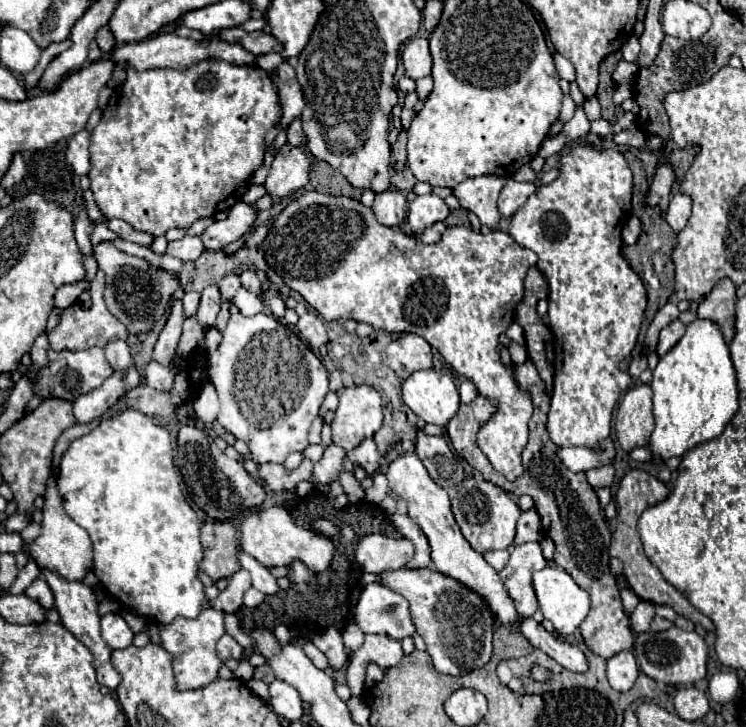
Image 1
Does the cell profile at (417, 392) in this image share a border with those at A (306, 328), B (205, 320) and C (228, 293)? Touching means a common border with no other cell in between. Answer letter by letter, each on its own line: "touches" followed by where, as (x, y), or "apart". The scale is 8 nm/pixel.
A: apart
B: apart
C: apart

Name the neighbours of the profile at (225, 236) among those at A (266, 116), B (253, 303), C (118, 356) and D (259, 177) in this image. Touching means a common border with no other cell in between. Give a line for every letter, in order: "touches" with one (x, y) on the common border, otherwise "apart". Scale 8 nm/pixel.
A: touches (234, 204)
B: apart
C: apart
D: apart

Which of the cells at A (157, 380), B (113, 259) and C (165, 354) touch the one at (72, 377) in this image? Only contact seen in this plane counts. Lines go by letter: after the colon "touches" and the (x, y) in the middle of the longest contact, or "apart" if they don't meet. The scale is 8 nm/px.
A: apart
B: apart
C: apart

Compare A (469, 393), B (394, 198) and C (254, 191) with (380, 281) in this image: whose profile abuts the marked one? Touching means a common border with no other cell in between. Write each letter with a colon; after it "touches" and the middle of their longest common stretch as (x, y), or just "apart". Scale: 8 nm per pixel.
A: touches (472, 382)
B: touches (380, 222)
C: apart

